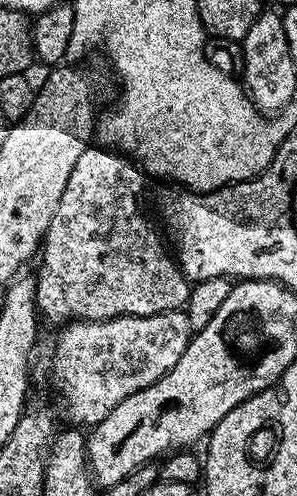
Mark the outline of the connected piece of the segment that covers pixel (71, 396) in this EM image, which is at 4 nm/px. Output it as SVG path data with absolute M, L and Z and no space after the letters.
M173 309L170 313L147 315L146 317L112 317L106 321L70 321L60 326L58 333L61 334L58 335L57 342L53 345L53 358L49 361L49 373L53 376L54 387L65 396L61 401L61 409L65 412L66 419L69 420L68 424L73 427L92 427L98 425L108 413L115 411L115 407L119 407L119 403L123 403L123 399L127 399L127 395L135 395L135 391L155 384L164 373L171 371L171 367L175 367L175 363L179 363L183 351L187 351L189 339L193 336L194 332L195 330L189 325L188 312L180 309Z

